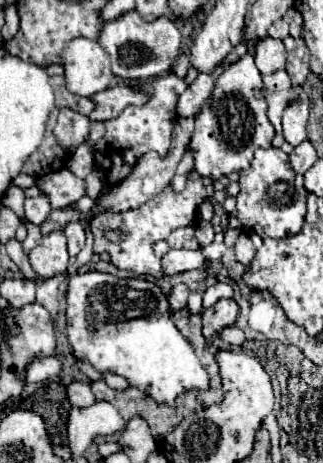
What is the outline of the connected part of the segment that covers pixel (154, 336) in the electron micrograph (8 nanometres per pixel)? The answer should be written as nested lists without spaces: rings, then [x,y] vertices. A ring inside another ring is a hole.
[[[85,272],[69,278],[67,290],[67,338],[75,358],[91,364],[97,372],[113,372],[123,376],[129,386],[139,388],[157,404],[173,406],[177,396],[189,390],[209,390],[209,374],[199,362],[193,344],[181,336],[171,320],[171,308],[161,288],[141,278],[117,278],[103,272]]]

